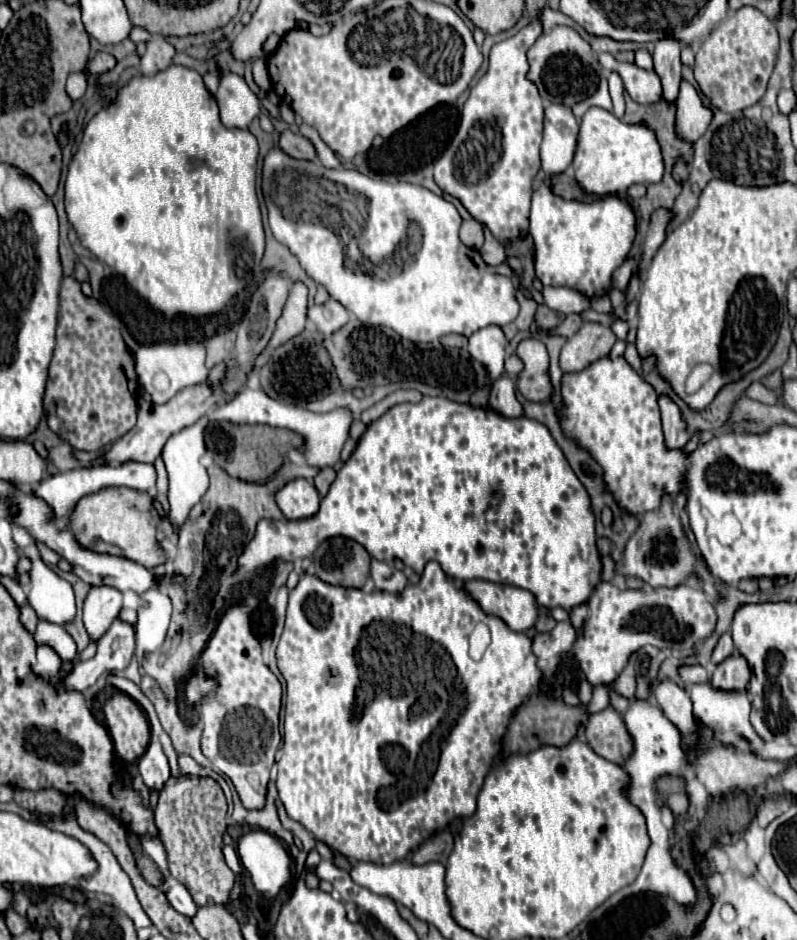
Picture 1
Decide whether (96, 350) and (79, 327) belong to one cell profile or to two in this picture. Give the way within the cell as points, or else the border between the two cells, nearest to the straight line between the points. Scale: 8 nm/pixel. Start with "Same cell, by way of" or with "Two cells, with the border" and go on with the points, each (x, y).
Same cell, by way of (88, 338)

